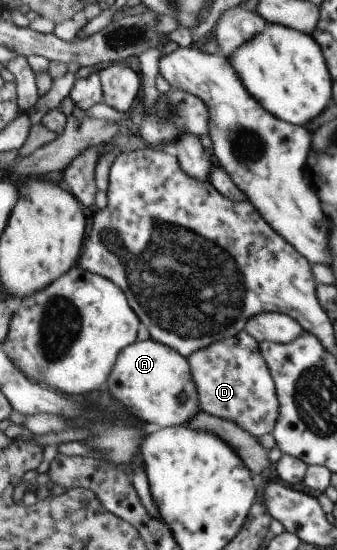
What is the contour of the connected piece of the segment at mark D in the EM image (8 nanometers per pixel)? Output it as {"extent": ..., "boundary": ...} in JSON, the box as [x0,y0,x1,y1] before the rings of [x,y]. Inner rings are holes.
{"extent":[186,329,277,438],"boundary":[[[245,329],[233,337],[210,343],[207,347],[201,347],[193,354],[186,356],[191,359],[191,371],[195,371],[195,387],[199,387],[199,403],[203,403],[203,412],[206,414],[236,423],[243,431],[248,431],[255,438],[265,433],[271,433],[277,422],[277,393],[271,379],[270,368],[261,353],[257,349],[257,341],[249,335]]]}

